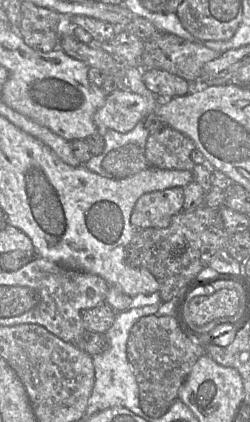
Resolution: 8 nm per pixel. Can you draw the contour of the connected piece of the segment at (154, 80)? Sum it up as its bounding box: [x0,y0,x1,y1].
[142,69,192,99]

